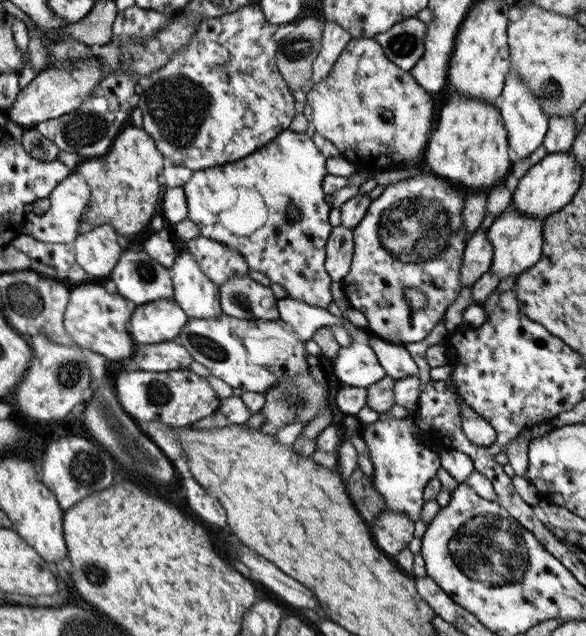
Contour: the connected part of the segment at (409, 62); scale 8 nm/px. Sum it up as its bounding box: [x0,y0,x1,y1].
[372,16,426,71]

